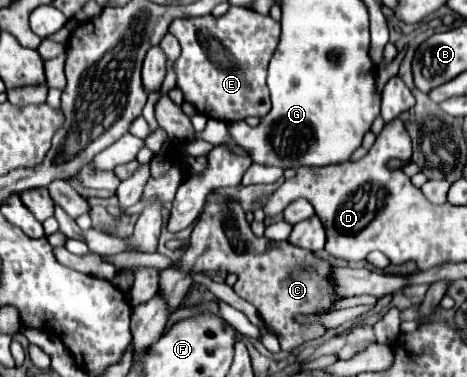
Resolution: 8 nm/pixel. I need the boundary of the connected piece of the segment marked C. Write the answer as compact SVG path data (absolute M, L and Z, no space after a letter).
M211 192L211 194L207 196L207 202L205 202L205 206L203 206L203 212L201 212L201 216L199 216L199 220L197 220L197 224L195 224L195 228L193 228L189 246L185 248L185 252L183 252L183 256L181 256L181 260L179 260L177 264L179 264L177 268L167 268L167 270L159 272L159 296L163 296L163 300L165 300L167 308L171 308L171 312L179 308L183 296L187 294L187 290L189 290L189 286L191 286L191 282L193 282L191 276L189 276L191 272L209 272L209 270L213 270L213 272L233 272L233 274L237 274L237 278L239 278L239 280L235 282L235 286L233 286L235 292L237 292L243 300L251 302L251 304L257 308L257 312L259 312L259 316L263 318L265 326L269 328L269 332L273 332L273 334L277 336L277 340L279 340L279 344L281 344L281 350L287 350L287 352L291 352L291 350L303 346L305 342L311 342L311 340L321 338L321 336L325 334L325 330L327 330L327 328L325 328L323 324L319 324L319 322L313 322L313 324L299 324L299 322L295 320L299 314L303 314L303 316L327 314L327 312L331 312L333 304L339 302L339 298L337 298L337 294L335 294L335 286L333 286L333 282L329 280L329 278L331 278L331 274L329 274L329 272L331 272L331 264L329 264L327 260L319 258L319 256L317 256L315 252L311 252L311 250L293 246L293 244L287 242L287 240L283 240L281 244L271 244L265 236L257 238L257 236L251 232L251 226L249 226L249 222L245 220L245 212L243 212L243 208L239 206L239 202L233 200L233 198L215 194L215 192Z

